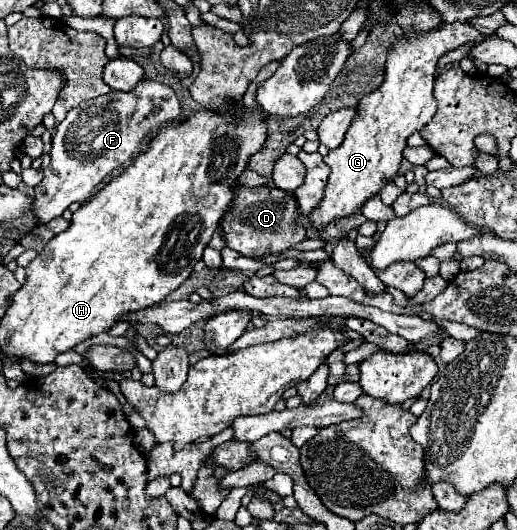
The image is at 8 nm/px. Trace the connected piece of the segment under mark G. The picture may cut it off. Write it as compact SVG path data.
M443 22L431 32L407 38L399 36L391 50L387 50L385 62L385 80L379 88L367 94L357 104L357 116L351 120L351 126L345 134L345 140L339 148L329 150L325 164L331 168L329 182L325 186L325 196L309 216L309 222L315 230L327 226L337 216L349 216L365 204L373 194L377 194L399 170L401 152L407 144L407 138L413 132L419 132L437 112L437 102L433 96L433 84L437 76L437 62L447 52L463 46L469 40L481 42L481 34L471 24Z

